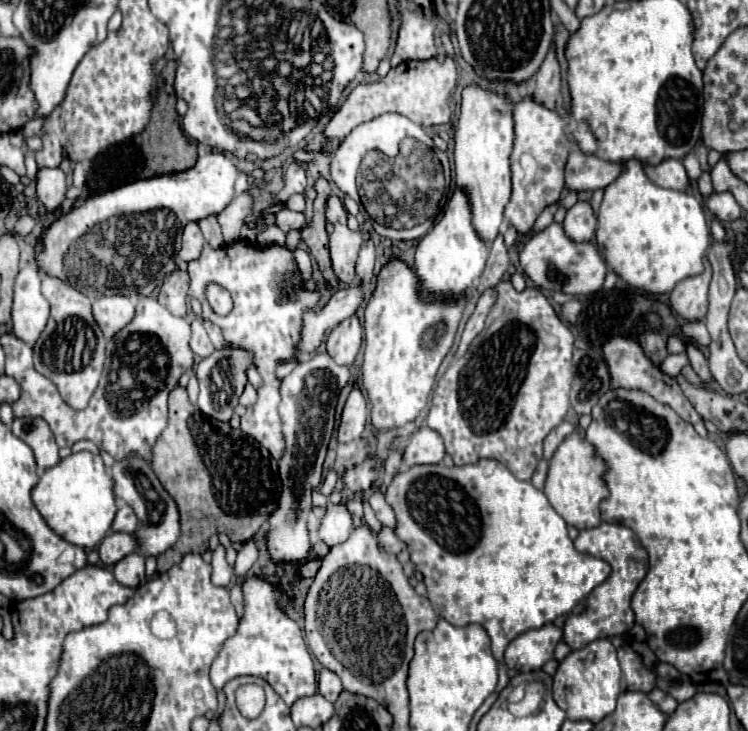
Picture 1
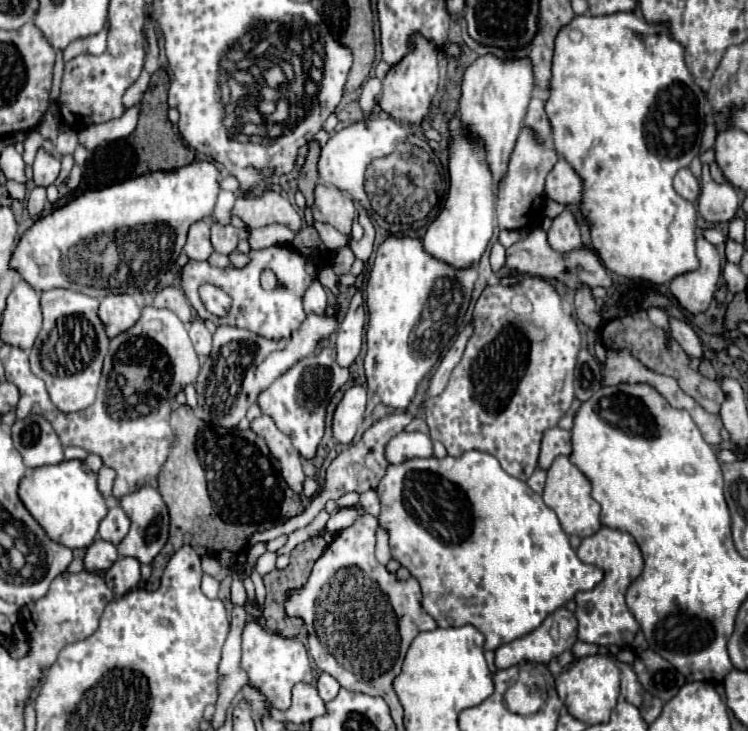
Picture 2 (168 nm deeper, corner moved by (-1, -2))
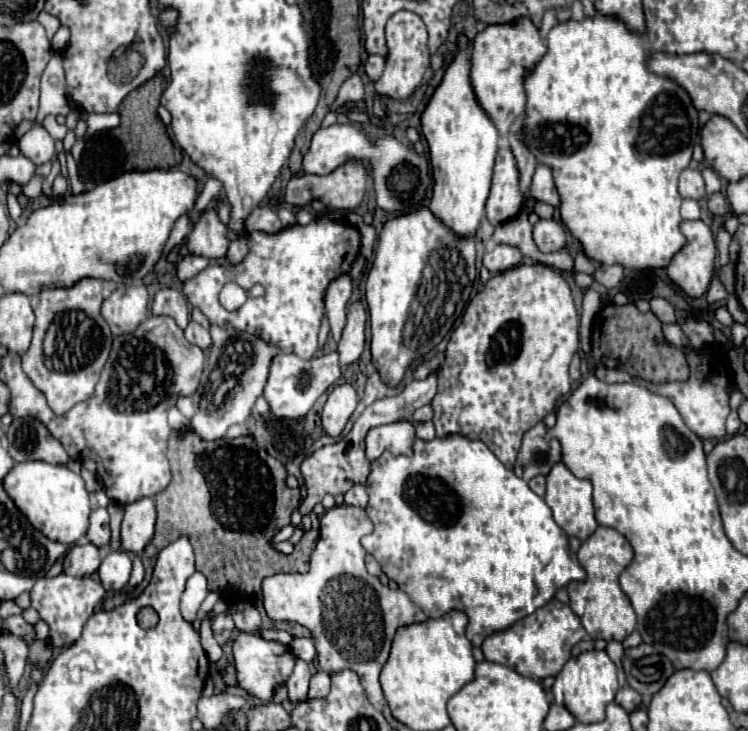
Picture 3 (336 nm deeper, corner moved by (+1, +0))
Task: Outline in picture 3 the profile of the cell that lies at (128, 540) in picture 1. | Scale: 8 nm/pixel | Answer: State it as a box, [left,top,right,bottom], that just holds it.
[64,544,102,576]

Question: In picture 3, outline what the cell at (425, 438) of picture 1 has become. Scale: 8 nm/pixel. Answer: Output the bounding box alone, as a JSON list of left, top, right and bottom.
[366,422,416,460]

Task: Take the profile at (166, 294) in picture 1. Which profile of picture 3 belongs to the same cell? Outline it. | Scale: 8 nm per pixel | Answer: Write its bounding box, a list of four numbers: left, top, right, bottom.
[152,288,190,328]

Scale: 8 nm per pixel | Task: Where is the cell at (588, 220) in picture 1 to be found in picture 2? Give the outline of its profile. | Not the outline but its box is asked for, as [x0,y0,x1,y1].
[548,210,582,254]

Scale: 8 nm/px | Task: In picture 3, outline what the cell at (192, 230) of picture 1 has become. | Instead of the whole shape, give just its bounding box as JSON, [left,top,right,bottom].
[186,214,228,258]

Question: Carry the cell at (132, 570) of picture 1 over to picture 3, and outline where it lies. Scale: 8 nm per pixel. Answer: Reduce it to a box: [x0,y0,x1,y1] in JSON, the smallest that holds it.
[98,550,132,592]

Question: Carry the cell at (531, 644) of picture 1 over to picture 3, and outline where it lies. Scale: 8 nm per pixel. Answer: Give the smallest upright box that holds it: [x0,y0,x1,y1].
[482,600,588,680]

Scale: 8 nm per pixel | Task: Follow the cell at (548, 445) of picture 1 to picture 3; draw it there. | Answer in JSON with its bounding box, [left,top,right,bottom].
[514,422,562,480]

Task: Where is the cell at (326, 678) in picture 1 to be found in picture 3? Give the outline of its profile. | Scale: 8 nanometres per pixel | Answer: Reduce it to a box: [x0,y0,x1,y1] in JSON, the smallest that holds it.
[308,672,332,698]

